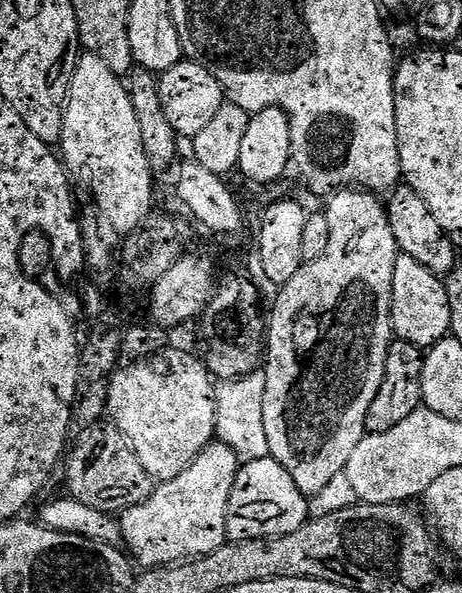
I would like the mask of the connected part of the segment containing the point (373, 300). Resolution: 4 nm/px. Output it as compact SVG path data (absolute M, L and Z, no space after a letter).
M367 197L371 199L331 199L325 208L325 214L329 221L329 245L325 245L325 251L316 259L309 259L303 262L301 269L297 269L297 273L293 273L293 277L288 283L282 284L278 288L279 296L275 299L275 308L269 311L269 318L265 323L265 405L263 412L265 413L265 437L269 437L269 455L270 458L276 459L281 465L285 465L285 469L289 473L289 477L293 477L293 481L297 481L297 489L301 489L301 493L308 497L321 493L321 489L325 489L325 485L329 485L329 481L333 481L333 477L344 474L347 469L347 461L349 453L356 448L357 441L363 439L367 431L367 418L369 417L369 405L373 405L373 397L377 397L377 389L381 389L381 381L385 377L385 361L387 354L393 342L393 328L391 325L391 302L393 301L393 269L397 265L397 257L401 254L399 243L395 239L395 234L391 228L391 222L387 216L387 208L384 200L379 197Z

